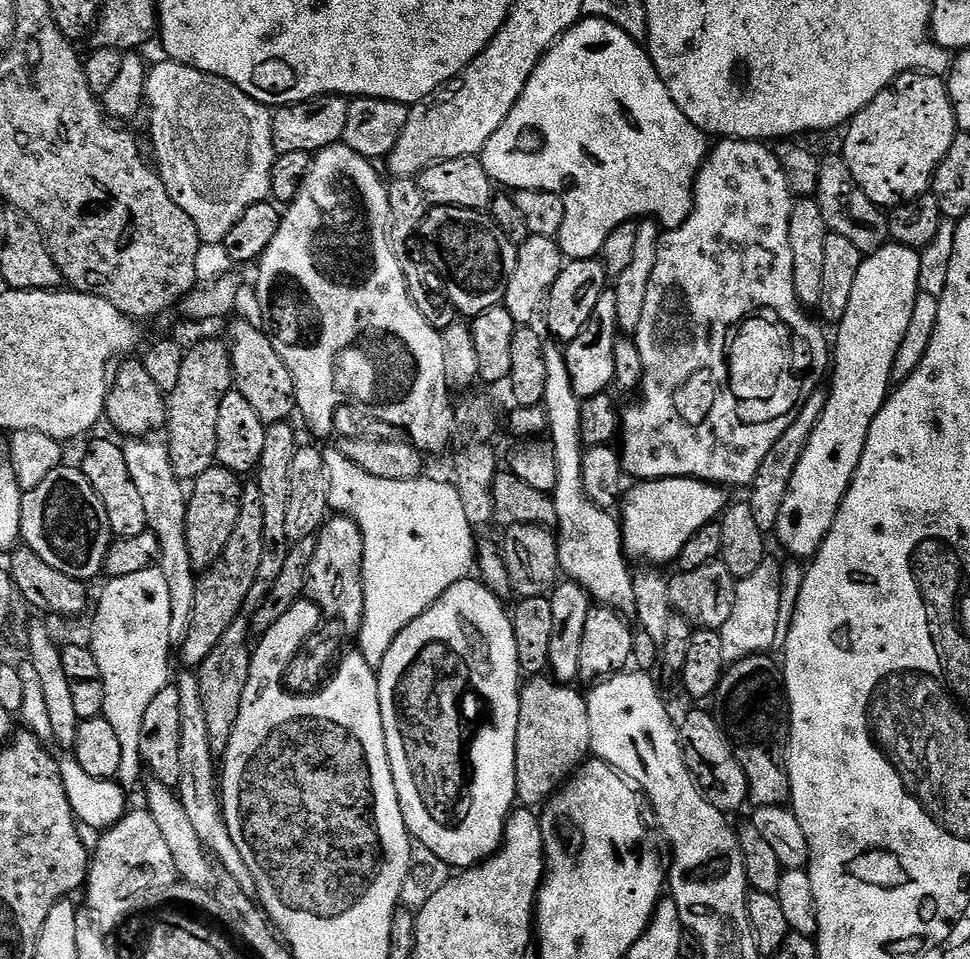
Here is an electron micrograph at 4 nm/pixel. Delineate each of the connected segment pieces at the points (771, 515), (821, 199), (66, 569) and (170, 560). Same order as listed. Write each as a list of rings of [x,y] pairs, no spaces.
[[[815,388],[810,398],[806,398],[806,402],[798,410],[798,418],[794,418],[794,422],[786,426],[786,434],[782,434],[782,438],[778,438],[778,442],[770,446],[770,454],[762,458],[762,466],[758,466],[758,474],[750,485],[752,493],[746,496],[746,503],[754,510],[754,519],[758,521],[758,526],[766,530],[775,529],[782,502],[786,498],[786,490],[790,486],[790,478],[794,478],[794,470],[798,470],[798,462],[810,442],[810,434],[814,434],[814,426],[818,426],[818,418],[824,412],[827,401],[828,388]]]
[[[825,155],[821,159],[818,190],[814,198],[822,206],[822,216],[826,218],[829,232],[837,232],[844,238],[850,238],[850,242],[854,242],[854,246],[858,246],[860,252],[871,254],[877,252],[881,244],[889,243],[888,217],[885,209],[866,198],[858,182],[854,182],[843,155]]]
[[[68,467],[55,468],[46,474],[46,479],[39,486],[34,486],[34,490],[23,493],[21,537],[23,543],[34,550],[42,562],[54,566],[54,570],[70,574],[70,578],[75,580],[92,582],[96,575],[104,572],[104,559],[114,537],[106,518],[106,506],[102,506],[102,498],[98,498],[94,486],[90,486],[79,467]]]
[[[128,438],[123,441],[122,447],[126,454],[126,466],[130,469],[130,478],[134,478],[138,494],[142,494],[148,531],[158,538],[158,567],[162,574],[166,574],[166,586],[170,589],[170,642],[173,646],[179,646],[190,632],[198,573],[190,562],[190,546],[186,534],[188,492],[174,474],[167,443],[163,439],[156,439],[160,438]]]

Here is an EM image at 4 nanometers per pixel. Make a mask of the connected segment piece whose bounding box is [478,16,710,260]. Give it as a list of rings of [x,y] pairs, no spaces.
[[[597,16],[581,18],[565,36],[560,37],[552,45],[550,51],[538,62],[534,74],[530,74],[530,82],[526,82],[526,90],[522,90],[522,98],[514,102],[514,110],[506,114],[506,122],[494,130],[494,138],[486,142],[483,152],[478,159],[484,164],[486,174],[497,185],[505,184],[508,190],[529,188],[530,190],[546,190],[547,192],[559,192],[563,195],[566,206],[566,218],[562,222],[562,230],[558,237],[560,249],[564,251],[568,260],[595,260],[600,255],[602,246],[606,246],[606,238],[618,230],[618,226],[628,221],[639,221],[641,218],[651,218],[660,225],[661,229],[677,228],[690,218],[692,203],[696,193],[696,176],[700,168],[708,159],[710,140],[702,129],[694,126],[682,110],[670,96],[670,90],[666,82],[658,74],[651,56],[648,55],[647,47],[641,41],[635,40],[626,30],[622,30],[612,20],[603,20]]]

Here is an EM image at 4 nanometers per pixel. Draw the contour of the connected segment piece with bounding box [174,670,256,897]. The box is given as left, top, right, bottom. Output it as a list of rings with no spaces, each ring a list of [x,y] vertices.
[[[184,670],[180,677],[175,677],[174,686],[182,698],[182,778],[178,795],[186,810],[194,831],[204,843],[205,849],[218,861],[219,867],[225,868],[227,875],[238,882],[238,886],[248,896],[256,896],[256,879],[250,874],[250,866],[246,866],[246,858],[234,846],[234,838],[230,838],[230,826],[226,826],[224,805],[222,803],[222,780],[218,775],[218,758],[210,750],[210,733],[206,723],[206,709],[202,706],[202,686],[198,686],[198,675],[195,671]]]

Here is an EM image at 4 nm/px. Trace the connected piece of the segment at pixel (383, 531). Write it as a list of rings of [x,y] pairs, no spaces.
[[[343,451],[324,452],[326,470],[330,474],[328,507],[348,516],[362,530],[364,535],[364,617],[358,637],[358,651],[366,658],[368,665],[379,670],[386,650],[432,605],[450,586],[473,575],[477,541],[472,541],[474,529],[462,510],[462,498],[458,498],[455,483],[444,480],[391,480],[380,478],[362,470],[350,462]]]

